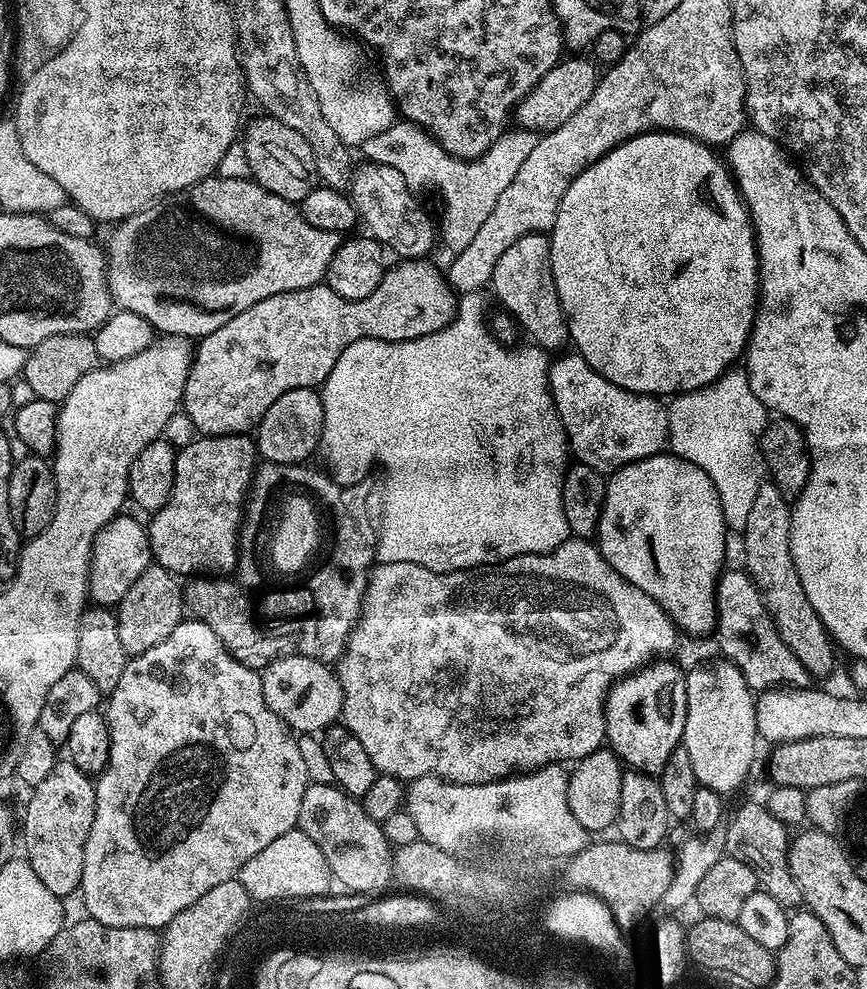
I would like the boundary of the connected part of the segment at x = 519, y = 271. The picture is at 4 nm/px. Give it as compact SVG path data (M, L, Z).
M531 232L528 236L510 242L510 246L502 250L502 258L498 258L494 266L490 288L496 291L501 306L512 312L513 318L520 323L521 330L532 339L529 341L549 354L556 354L567 349L570 341L568 320L564 316L562 302L558 298L558 290L552 277L549 243L549 237L538 232Z

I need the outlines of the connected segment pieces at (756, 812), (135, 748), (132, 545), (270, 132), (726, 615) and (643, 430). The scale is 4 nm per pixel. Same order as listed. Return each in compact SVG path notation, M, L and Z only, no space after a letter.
M763 803L744 804L726 824L727 855L735 860L746 862L750 870L754 870L756 883L765 892L769 892L779 904L800 906L804 904L804 896L791 872L789 860L790 828L768 812Z
M195 618L181 620L178 626L174 626L174 630L170 630L170 634L166 638L162 638L162 642L158 642L158 646L153 646L140 656L133 656L129 659L128 664L122 670L122 678L118 678L118 686L114 686L114 690L106 700L106 708L108 704L106 719L109 730L108 765L95 781L96 809L94 810L94 826L90 826L90 838L86 838L86 858L82 862L82 882L79 887L82 897L85 898L89 920L102 922L102 926L162 930L178 914L182 914L182 910L186 910L186 906L194 906L194 902L198 902L198 898L202 898L202 894L206 894L206 890L214 890L214 886L222 886L222 882L233 879L239 873L240 867L250 858L254 858L254 854L258 854L258 850L266 850L266 846L270 846L270 842L274 842L274 838L282 838L282 834L293 831L297 827L298 806L302 806L302 794L307 790L310 783L306 774L306 764L302 762L302 754L298 754L297 737L293 735L288 725L278 718L278 714L274 714L274 710L270 710L270 706L266 706L264 695L262 694L260 675L257 669L254 670L252 668L255 667L249 666L245 661L235 660L228 653L227 648L224 647L224 643L210 630L210 626L206 626L202 621Z
M117 515L92 538L90 563L86 568L86 592L96 606L116 606L138 580L138 576L153 563L152 548L148 544L148 529L143 523Z
M260 114L247 128L248 125L242 132L242 144L244 140L244 160L252 171L249 172L251 179L287 200L299 202L306 198L317 179L316 156L310 150L310 142L306 142L298 130L290 130L286 122L267 114Z
M725 571L716 587L716 626L714 636L720 639L719 654L725 661L738 666L749 687L753 690L771 689L777 686L807 688L809 672L803 668L776 632L768 615L762 593L747 571Z
M568 354L557 355L549 363L548 385L552 388L560 421L568 435L571 455L579 463L590 466L595 472L611 474L635 460L659 456L668 448L668 409L663 399L614 386L614 382L602 378L602 374L593 370L579 354L564 355Z

